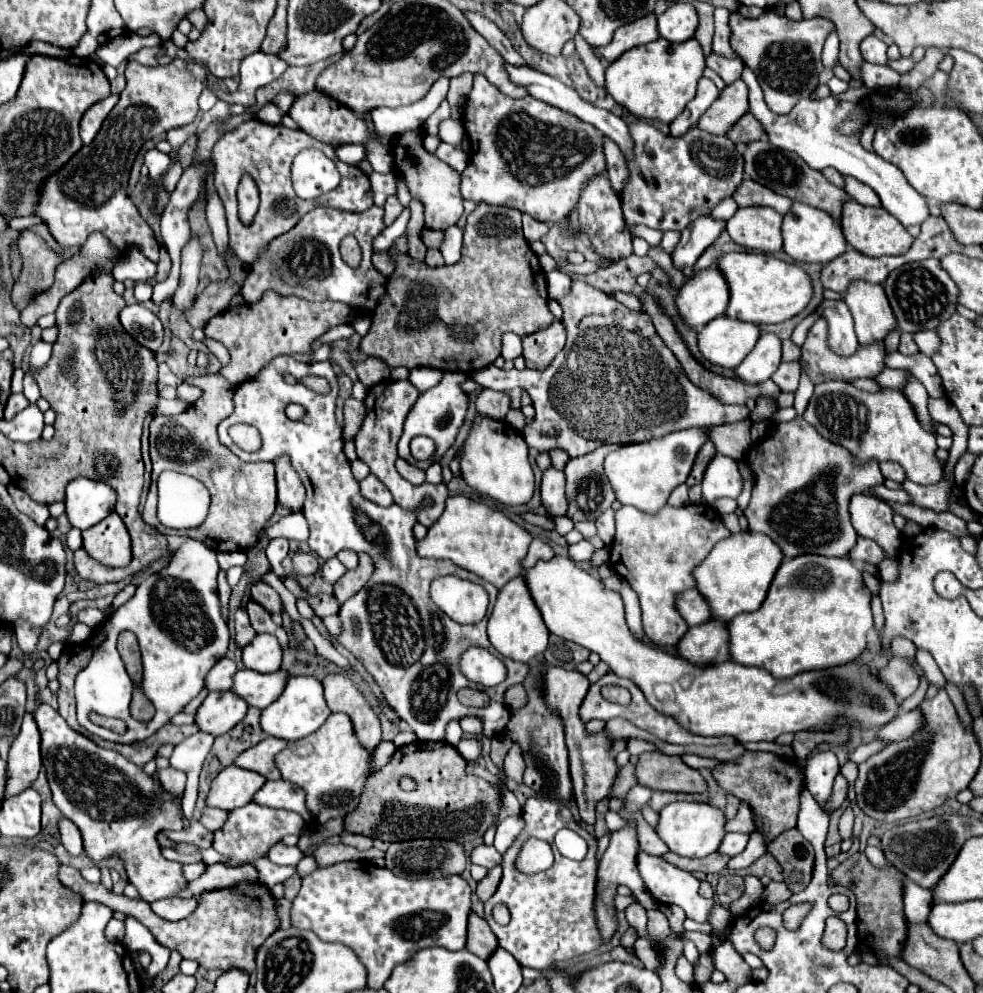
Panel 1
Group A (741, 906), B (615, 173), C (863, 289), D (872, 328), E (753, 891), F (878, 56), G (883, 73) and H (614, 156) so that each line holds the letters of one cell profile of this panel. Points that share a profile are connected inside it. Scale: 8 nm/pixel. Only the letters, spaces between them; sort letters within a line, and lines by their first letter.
A E
B H
C D
F
G

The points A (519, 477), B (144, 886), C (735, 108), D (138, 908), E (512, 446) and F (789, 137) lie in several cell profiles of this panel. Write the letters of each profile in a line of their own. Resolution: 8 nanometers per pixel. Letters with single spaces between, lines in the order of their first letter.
A E
B
C
D
F

